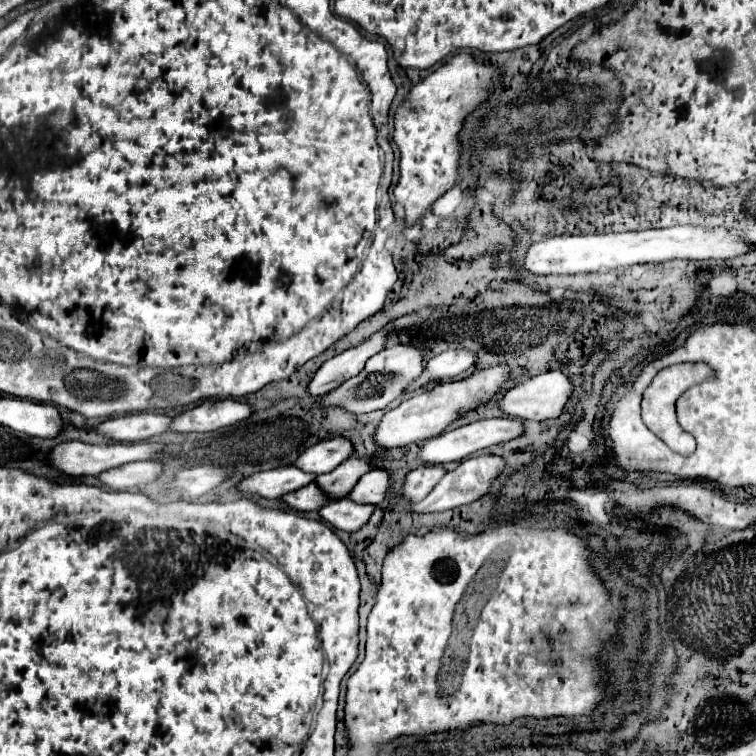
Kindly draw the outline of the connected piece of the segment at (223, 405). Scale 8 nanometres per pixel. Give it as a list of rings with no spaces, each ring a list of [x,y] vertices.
[[[208,399],[202,405],[196,405],[194,409],[188,409],[174,417],[170,429],[180,433],[204,433],[204,431],[216,431],[228,425],[234,425],[238,421],[248,419],[254,413],[254,409],[244,401],[234,399]]]

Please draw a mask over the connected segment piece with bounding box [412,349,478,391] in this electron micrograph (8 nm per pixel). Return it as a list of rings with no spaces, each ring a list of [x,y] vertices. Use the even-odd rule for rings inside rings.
[[[448,349],[440,355],[428,359],[424,373],[418,377],[412,391],[416,391],[418,387],[426,385],[432,379],[434,381],[454,379],[454,377],[462,375],[464,371],[468,371],[476,363],[476,359],[478,359],[478,355],[474,351],[468,351],[468,349]]]

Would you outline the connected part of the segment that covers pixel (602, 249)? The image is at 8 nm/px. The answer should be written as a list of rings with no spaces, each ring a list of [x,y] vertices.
[[[676,225],[670,229],[650,229],[634,233],[604,233],[604,235],[560,235],[536,241],[526,257],[524,269],[536,275],[574,275],[588,271],[612,271],[634,263],[660,263],[668,259],[732,259],[752,251],[754,245],[746,237],[724,229],[708,231],[694,225]]]

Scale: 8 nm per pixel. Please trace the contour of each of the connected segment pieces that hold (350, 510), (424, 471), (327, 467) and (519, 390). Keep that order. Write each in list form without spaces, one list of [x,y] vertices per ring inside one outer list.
[[[342,497],[342,499],[336,499],[330,505],[322,507],[320,515],[332,527],[352,533],[352,531],[358,531],[364,523],[368,523],[374,509],[376,509],[376,505],[362,505],[362,503],[350,501],[348,497]]]
[[[422,465],[406,475],[402,493],[414,503],[422,501],[434,487],[436,483],[446,475],[444,467],[434,467],[434,465]]]
[[[334,437],[334,439],[326,439],[326,441],[320,441],[320,443],[308,447],[296,459],[294,465],[300,467],[302,471],[320,475],[320,473],[328,473],[328,471],[336,469],[352,453],[354,453],[352,439],[348,439],[348,437]]]
[[[546,371],[506,391],[500,405],[510,417],[524,421],[546,421],[564,413],[564,405],[572,391],[574,387],[566,373]]]

